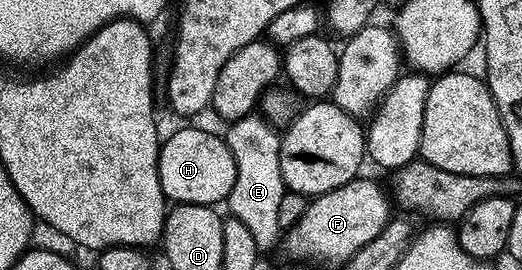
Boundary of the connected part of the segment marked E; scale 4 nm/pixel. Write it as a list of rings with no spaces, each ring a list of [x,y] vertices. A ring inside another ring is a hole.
[[[251,114],[247,117],[243,117],[240,120],[232,122],[224,132],[223,138],[229,147],[231,153],[234,155],[235,166],[238,169],[238,173],[234,179],[233,191],[230,192],[229,197],[226,200],[226,206],[229,207],[228,212],[235,218],[241,219],[241,223],[245,224],[245,227],[249,229],[253,234],[254,242],[256,243],[260,254],[267,254],[267,251],[271,250],[275,245],[278,246],[281,230],[279,227],[280,221],[280,207],[281,199],[287,192],[286,185],[281,179],[280,169],[280,134],[266,118],[256,114]]]

